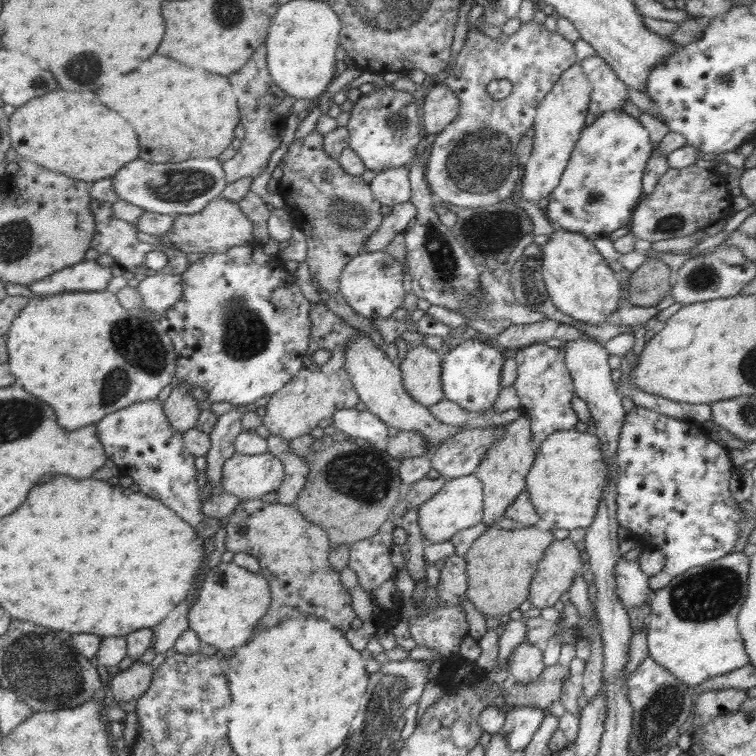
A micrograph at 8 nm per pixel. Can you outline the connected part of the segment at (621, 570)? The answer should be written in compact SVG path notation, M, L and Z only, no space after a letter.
M618 558L616 562L616 593L622 601L622 604L628 608L634 606L644 606L652 597L650 585L650 575L646 575L638 566L637 561Z

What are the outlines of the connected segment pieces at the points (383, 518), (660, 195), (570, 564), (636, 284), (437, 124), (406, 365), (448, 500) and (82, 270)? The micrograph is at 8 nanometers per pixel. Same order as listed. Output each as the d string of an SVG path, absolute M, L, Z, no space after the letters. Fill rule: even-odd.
M327 436L315 440L304 459L308 461L308 476L304 488L298 494L295 508L308 519L326 529L330 548L368 538L390 519L391 511L400 502L400 459L392 458L383 445L357 442L340 436Z
M686 166L685 168L680 168L679 170L676 170L674 168L670 168L666 173L664 173L656 183L656 186L654 190L645 197L642 197L642 199L637 203L636 208L633 210L631 222L629 225L629 230L634 233L634 235L637 236L638 239L642 240L648 240L648 242L654 243L658 241L668 240L671 238L676 237L683 237L686 235L690 235L692 233L696 233L696 231L702 231L706 227L714 224L717 220L722 219L728 219L730 216L734 214L733 207L731 206L733 204L733 195L730 194L728 191L728 181L727 176L720 174L716 170L710 170L710 169L704 169L704 168L698 168L698 166Z
M569 537L554 539L544 552L544 558L538 562L530 582L528 600L532 606L553 607L560 595L570 590L574 578L582 575L582 566L582 555Z
M650 257L631 274L628 300L639 307L655 307L670 292L671 270L666 262Z
M438 84L426 92L422 111L423 132L431 139L442 132L458 116L458 97L446 86Z
M425 343L409 350L400 364L404 389L424 407L441 402L444 397L441 375L443 356Z
M474 474L447 478L439 492L418 508L418 525L427 543L449 541L456 532L476 526L483 519L484 483Z
M96 259L78 262L49 274L38 282L28 284L30 291L38 296L68 291L106 291L112 280L112 269L100 265Z

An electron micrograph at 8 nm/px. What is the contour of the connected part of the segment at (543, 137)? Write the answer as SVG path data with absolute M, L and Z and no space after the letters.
M578 62L566 69L554 83L552 90L538 104L534 118L534 136L532 152L527 164L523 166L522 196L526 200L540 200L554 190L568 165L575 142L584 128L584 119L588 116L592 85Z

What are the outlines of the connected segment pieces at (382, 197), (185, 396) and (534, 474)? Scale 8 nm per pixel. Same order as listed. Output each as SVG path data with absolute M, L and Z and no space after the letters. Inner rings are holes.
M408 165L377 172L369 185L374 197L382 205L406 203L411 198Z
M187 386L173 388L172 394L163 404L164 413L168 417L169 424L180 433L195 429L200 416L200 406L196 398L190 396Z
M577 429L557 431L550 434L536 451L532 468L526 474L526 492L530 492L530 501L540 516L538 526L541 529L572 530L588 528L597 516L603 500L604 486L608 484L608 463L604 461L601 441L594 434L579 432Z

